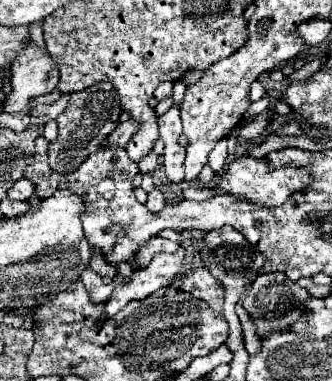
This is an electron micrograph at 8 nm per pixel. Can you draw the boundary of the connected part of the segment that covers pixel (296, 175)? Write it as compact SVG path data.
M240 157L228 165L228 169L220 175L218 187L196 187L190 185L184 189L184 199L190 201L206 201L214 197L216 193L232 193L238 197L246 197L252 203L264 205L264 207L278 207L282 205L292 193L306 189L312 183L312 177L296 167L282 167L282 169L272 169L266 159L254 159L254 157Z

